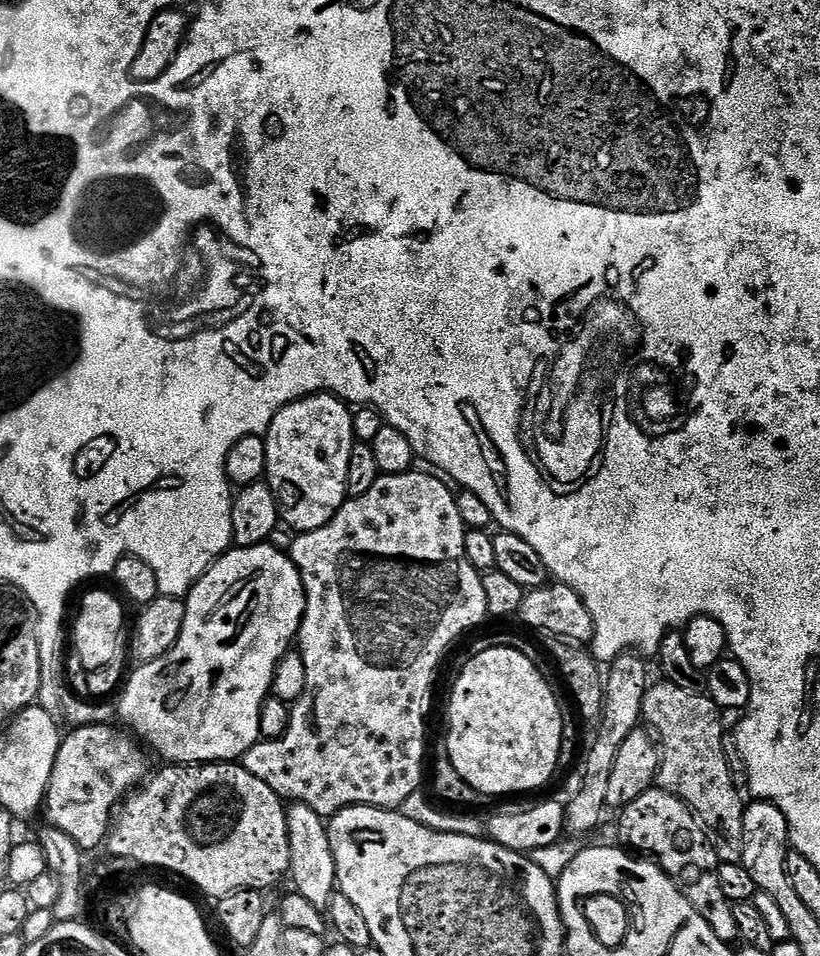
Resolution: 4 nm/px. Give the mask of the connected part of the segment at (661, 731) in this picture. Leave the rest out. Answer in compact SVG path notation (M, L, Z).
M669 682L653 683L644 699L643 723L654 733L660 749L660 768L656 771L656 784L674 794L695 814L708 841L716 851L716 859L722 864L739 864L744 858L744 810L746 800L742 792L734 788L730 778L726 752L723 750L723 734L726 725L720 721L721 709L703 691L683 688Z

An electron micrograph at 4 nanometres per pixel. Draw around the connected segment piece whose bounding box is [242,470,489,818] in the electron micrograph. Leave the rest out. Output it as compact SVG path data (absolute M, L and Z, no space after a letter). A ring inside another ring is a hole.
M413 470L393 476L381 474L374 486L366 490L366 494L345 500L334 518L326 522L326 526L301 532L295 537L296 541L293 542L292 548L290 547L290 555L300 572L306 594L306 610L298 637L298 651L306 662L306 690L302 690L300 697L291 705L292 717L288 729L276 740L261 739L242 758L244 768L250 770L254 778L266 782L266 786L270 786L270 790L274 790L274 794L278 794L281 800L305 804L319 816L331 818L343 808L355 804L400 810L403 809L406 798L410 798L410 794L421 791L420 779L423 776L425 779L426 776L424 707L428 704L428 691L436 680L440 659L443 658L444 651L455 642L456 636L489 619L486 593L482 590L482 573L472 565L470 558L466 558L465 531L453 489L439 475Z

